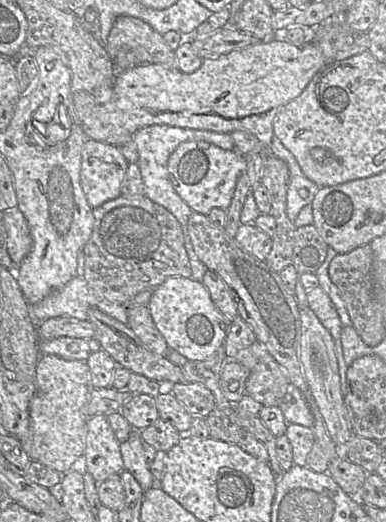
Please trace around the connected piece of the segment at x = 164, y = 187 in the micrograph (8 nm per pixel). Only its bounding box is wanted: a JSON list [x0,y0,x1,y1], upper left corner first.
[132,125,234,239]

